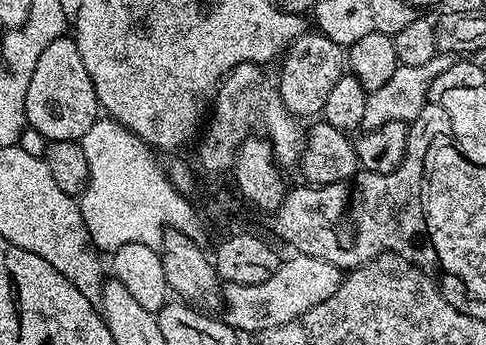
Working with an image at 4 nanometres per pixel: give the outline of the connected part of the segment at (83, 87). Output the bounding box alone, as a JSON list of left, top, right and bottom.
[25,35,99,142]

